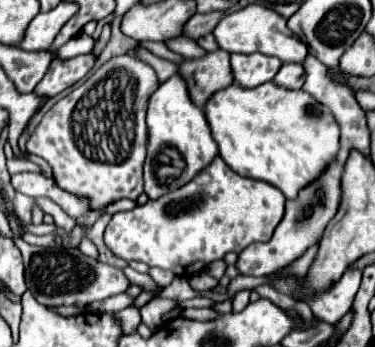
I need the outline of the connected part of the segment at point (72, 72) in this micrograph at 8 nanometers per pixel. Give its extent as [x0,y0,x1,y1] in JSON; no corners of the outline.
[34,54,96,96]

